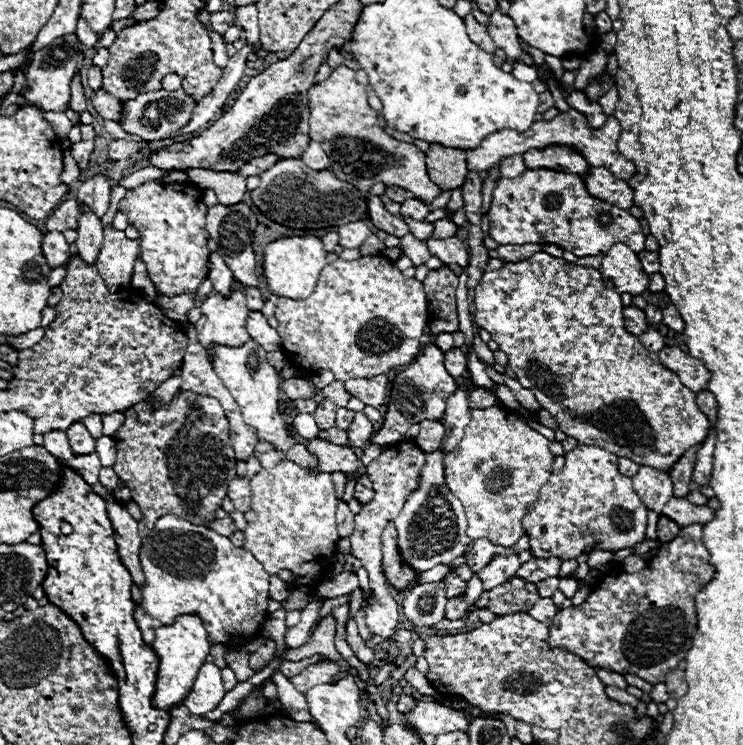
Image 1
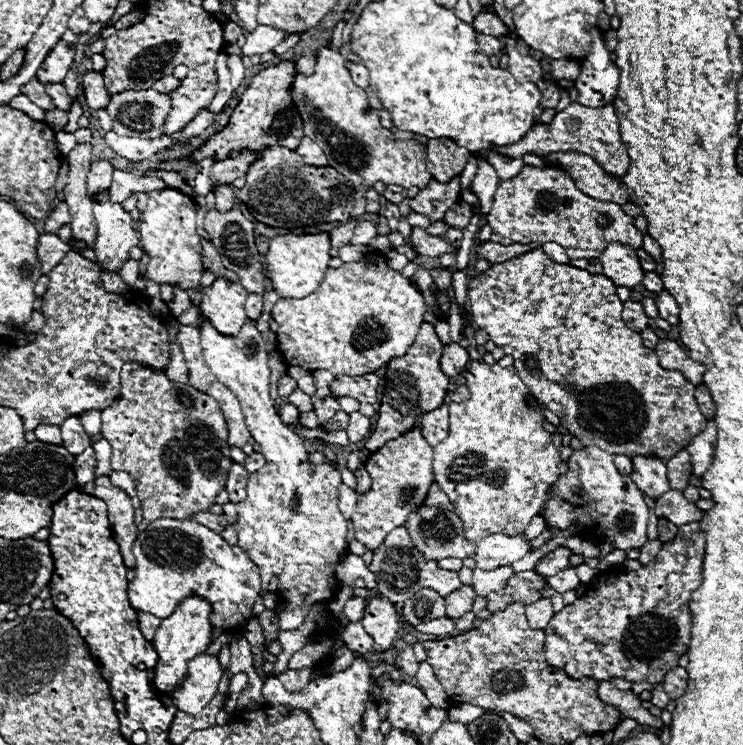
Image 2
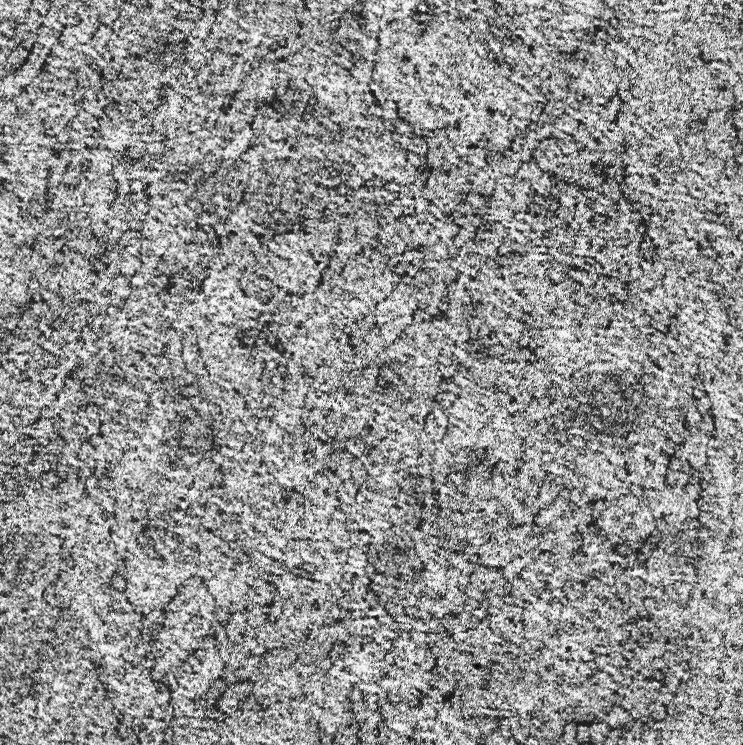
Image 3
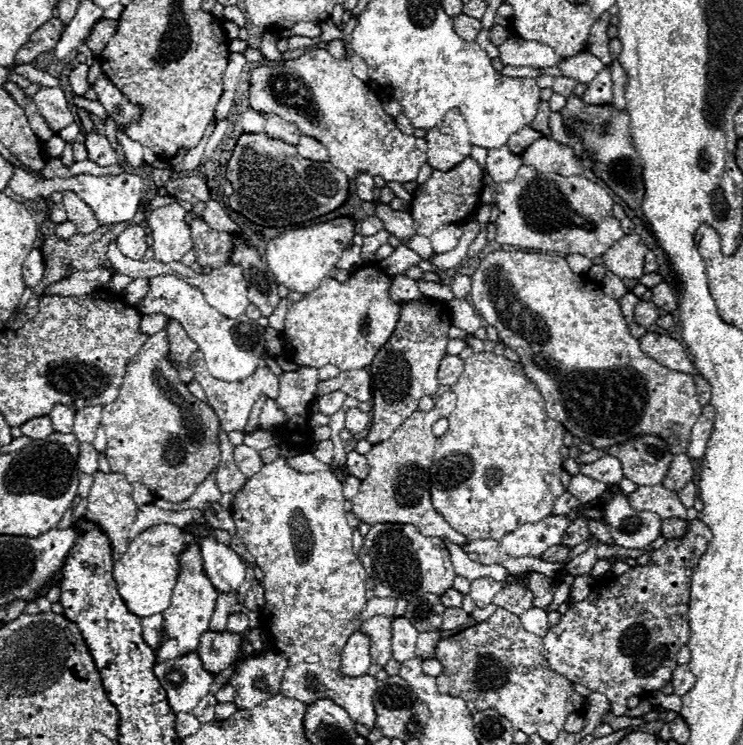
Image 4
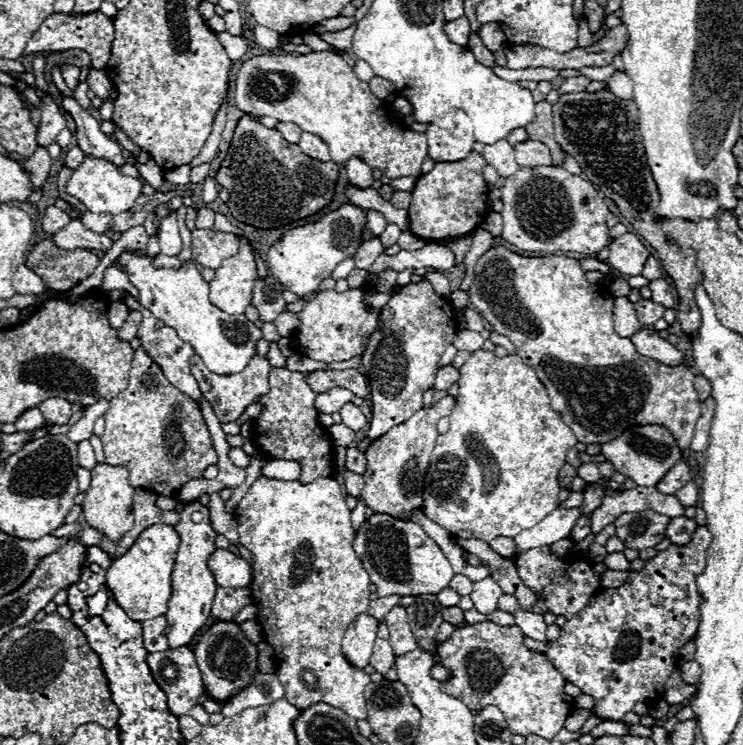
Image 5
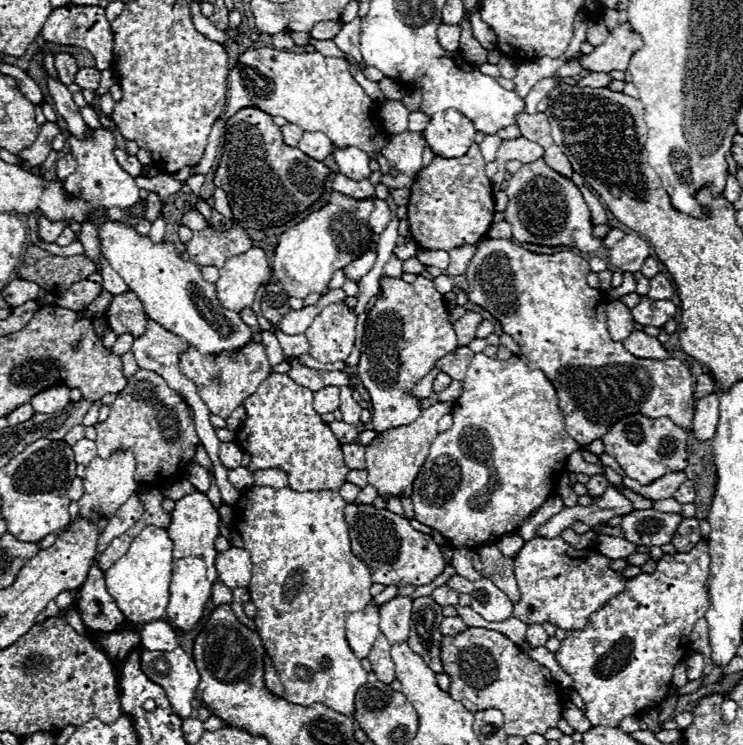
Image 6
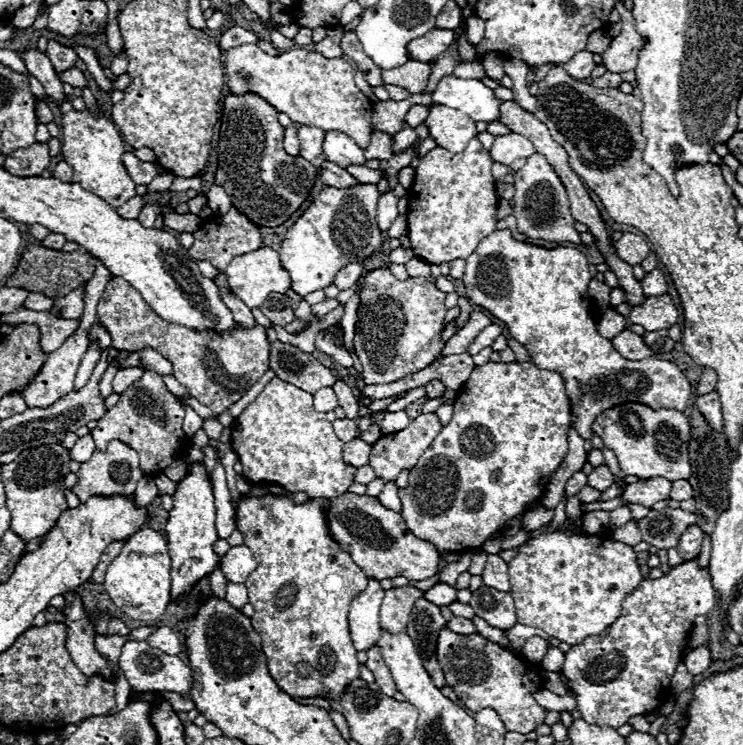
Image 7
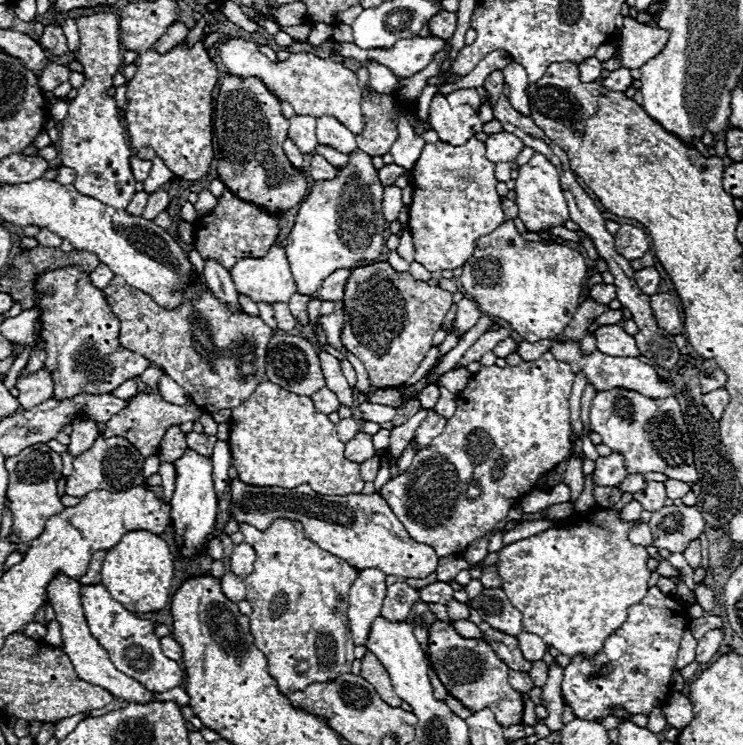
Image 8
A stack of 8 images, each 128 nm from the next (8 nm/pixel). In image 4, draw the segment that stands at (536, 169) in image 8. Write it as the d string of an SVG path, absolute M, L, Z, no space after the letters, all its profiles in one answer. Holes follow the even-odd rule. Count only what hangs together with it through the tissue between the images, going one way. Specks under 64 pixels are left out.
M522 166L514 180L498 184L494 204L500 210L494 222L498 244L554 254L582 254L592 260L624 236L620 220L612 216L614 200L584 176L564 178Z

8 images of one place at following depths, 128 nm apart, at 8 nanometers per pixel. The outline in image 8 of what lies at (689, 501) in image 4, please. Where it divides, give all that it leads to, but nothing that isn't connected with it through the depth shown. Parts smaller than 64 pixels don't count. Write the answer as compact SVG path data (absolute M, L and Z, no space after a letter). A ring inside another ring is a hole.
M666 480L666 496L676 500L676 498L682 498L686 492L690 492L690 486L684 484L684 482L678 482L678 480Z

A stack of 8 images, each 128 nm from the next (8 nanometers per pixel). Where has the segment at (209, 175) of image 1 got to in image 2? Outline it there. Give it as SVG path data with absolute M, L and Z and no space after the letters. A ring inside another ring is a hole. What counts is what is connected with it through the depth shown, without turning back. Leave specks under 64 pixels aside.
M232 184L216 186L214 194L216 194L216 208L218 210L230 210L230 208L234 208L236 194L234 194L234 186Z

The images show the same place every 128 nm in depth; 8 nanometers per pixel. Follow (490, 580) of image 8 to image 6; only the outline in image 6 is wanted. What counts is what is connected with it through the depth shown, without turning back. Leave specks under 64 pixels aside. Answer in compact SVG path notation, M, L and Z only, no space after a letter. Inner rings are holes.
M480 544L476 546L476 552L484 564L482 576L492 580L516 604L520 600L520 588L514 578L514 558L500 554L500 550L494 544Z

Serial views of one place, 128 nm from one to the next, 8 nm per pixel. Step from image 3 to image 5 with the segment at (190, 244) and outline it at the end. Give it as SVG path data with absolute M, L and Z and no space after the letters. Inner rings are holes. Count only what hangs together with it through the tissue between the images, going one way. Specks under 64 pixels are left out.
M170 212L160 220L158 242L160 242L160 254L164 256L178 256L182 252L182 238L178 230L176 212Z

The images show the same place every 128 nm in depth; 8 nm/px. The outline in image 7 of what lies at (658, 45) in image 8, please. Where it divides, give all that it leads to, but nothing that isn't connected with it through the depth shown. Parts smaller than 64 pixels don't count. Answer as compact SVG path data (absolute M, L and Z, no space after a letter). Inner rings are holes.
M616 2L614 10L622 18L622 32L610 40L608 50L602 54L602 66L608 72L628 72L634 70L638 62L638 54L644 48L646 38L636 32L634 28L634 18L630 10L624 8L622 2Z

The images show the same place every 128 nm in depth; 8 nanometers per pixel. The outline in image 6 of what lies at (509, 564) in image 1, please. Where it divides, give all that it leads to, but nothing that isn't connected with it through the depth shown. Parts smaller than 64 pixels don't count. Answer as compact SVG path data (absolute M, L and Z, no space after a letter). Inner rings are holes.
M480 578L474 582L472 590L472 604L470 608L478 612L484 620L490 622L502 622L512 616L512 602L510 598L488 578Z

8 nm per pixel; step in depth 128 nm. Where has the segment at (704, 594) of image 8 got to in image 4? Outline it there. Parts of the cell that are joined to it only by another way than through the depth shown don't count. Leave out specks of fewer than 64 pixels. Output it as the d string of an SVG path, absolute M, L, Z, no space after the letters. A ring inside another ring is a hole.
M692 520L682 538L666 540L662 548L652 550L646 566L634 566L606 584L596 582L590 596L570 604L560 622L542 638L542 654L550 668L570 682L606 694L614 716L624 716L628 696L642 696L666 686L678 666L676 652L690 636L690 576L710 540L706 524Z

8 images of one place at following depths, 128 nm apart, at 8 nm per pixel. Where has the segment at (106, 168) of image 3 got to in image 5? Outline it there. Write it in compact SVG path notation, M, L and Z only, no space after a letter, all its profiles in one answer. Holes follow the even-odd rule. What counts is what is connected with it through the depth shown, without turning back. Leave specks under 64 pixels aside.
M70 96L62 98L62 108L76 122L76 140L78 140L78 146L84 150L84 154L94 156L94 158L104 158L104 160L112 162L114 166L124 164L122 148L118 146L118 142L114 142L112 138L108 138L108 134L104 134L100 130L100 122L90 112L86 112Z

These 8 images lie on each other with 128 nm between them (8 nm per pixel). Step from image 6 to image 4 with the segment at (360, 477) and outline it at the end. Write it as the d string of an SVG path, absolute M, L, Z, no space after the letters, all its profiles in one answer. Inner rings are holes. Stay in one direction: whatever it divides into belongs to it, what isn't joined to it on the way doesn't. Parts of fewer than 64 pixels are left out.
M348 476L348 480L344 482L344 498L346 500L352 500L360 490L360 480L354 478L354 476Z

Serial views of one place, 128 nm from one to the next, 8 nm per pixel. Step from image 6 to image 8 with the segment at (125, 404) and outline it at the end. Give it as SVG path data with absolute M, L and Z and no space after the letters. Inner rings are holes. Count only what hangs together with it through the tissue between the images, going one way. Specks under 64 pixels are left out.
M152 364L142 376L140 380L150 388L150 392L136 392L134 396L126 398L126 408L122 408L118 414L114 414L108 422L106 422L106 428L100 432L104 438L110 438L110 436L120 436L120 438L126 438L128 442L132 442L138 452L148 458L152 454L158 454L160 450L160 442L166 434L166 430L170 426L176 426L176 424L184 424L188 420L198 420L204 412L192 404L192 406L176 406L176 404L170 404L166 402L162 396L160 396L160 390L158 390L158 380L160 380L162 372L158 370L156 364Z

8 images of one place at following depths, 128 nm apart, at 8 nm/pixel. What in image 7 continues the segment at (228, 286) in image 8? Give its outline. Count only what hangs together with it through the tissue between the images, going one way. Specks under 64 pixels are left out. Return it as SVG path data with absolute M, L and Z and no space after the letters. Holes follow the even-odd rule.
M220 272L218 274L218 278L214 280L214 282L218 282L218 286L220 286L220 296L224 298L224 304L232 310L232 314L234 314L234 318L236 318L236 322L242 326L242 328L254 328L254 324L256 324L256 320L254 320L254 316L252 316L252 310L240 300L240 298L236 298L234 294L230 294L228 292L228 286L226 286L226 276Z

